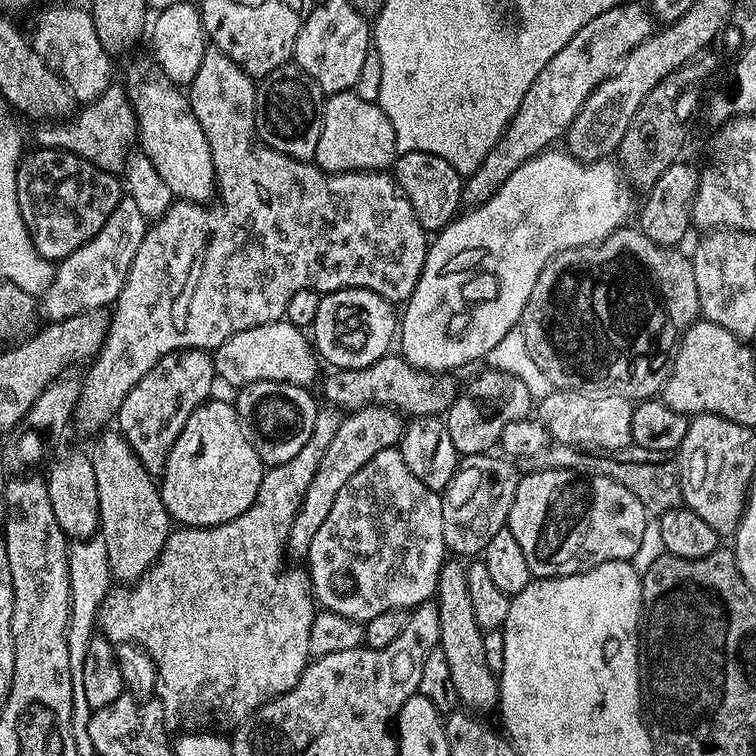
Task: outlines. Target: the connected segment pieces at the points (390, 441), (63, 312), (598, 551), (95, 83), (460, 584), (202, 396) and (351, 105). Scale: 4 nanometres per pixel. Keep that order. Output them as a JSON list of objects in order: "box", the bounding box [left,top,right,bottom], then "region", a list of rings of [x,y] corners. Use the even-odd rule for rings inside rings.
[{"box":[288,404,405,557],"region":[[[369,404],[366,408],[349,411],[341,419],[338,434],[334,434],[330,447],[326,449],[326,455],[322,457],[318,471],[306,490],[306,498],[302,498],[302,506],[298,506],[298,514],[294,514],[294,526],[290,526],[288,539],[289,557],[307,557],[310,542],[314,542],[314,534],[318,534],[322,522],[326,522],[326,517],[330,515],[334,498],[338,498],[338,490],[342,490],[342,486],[346,486],[346,482],[350,482],[350,478],[354,478],[354,474],[358,474],[358,470],[362,470],[362,466],[366,466],[374,454],[397,447],[405,423],[405,417],[395,408],[383,408],[380,404]]]},{"box":[42,195,150,322],"region":[[[127,195],[121,198],[118,206],[114,206],[114,214],[106,218],[106,226],[102,226],[102,230],[98,230],[98,234],[94,234],[90,242],[86,242],[78,250],[74,250],[74,254],[55,265],[50,286],[42,293],[43,319],[48,322],[65,320],[95,308],[115,305],[118,294],[126,282],[126,274],[130,274],[130,262],[134,262],[134,254],[138,254],[138,246],[142,246],[142,238],[148,233],[149,227],[150,221],[142,214],[142,210],[138,210],[134,198]]]},{"box":[506,468,650,578],"region":[[[547,468],[541,472],[532,470],[527,474],[521,475],[518,482],[518,494],[514,494],[514,506],[510,506],[510,514],[506,527],[514,534],[518,546],[522,546],[522,555],[526,557],[526,566],[530,566],[533,577],[547,578],[550,576],[569,576],[575,572],[585,572],[599,564],[606,562],[614,562],[615,560],[631,561],[633,554],[638,550],[638,545],[642,543],[642,533],[646,530],[650,513],[642,506],[642,502],[638,502],[638,498],[634,498],[634,494],[630,494],[630,490],[626,490],[626,486],[622,486],[617,480],[612,480],[609,476],[598,476],[595,474],[581,474],[575,472],[573,468]]]},{"box":[30,4,113,105],"region":[[[52,4],[36,16],[36,29],[30,32],[30,43],[34,51],[58,73],[70,90],[73,101],[81,105],[97,100],[113,83],[110,54],[94,30],[91,11],[75,8],[72,4]]]},{"box":[434,559,500,713],"region":[[[445,559],[436,583],[434,602],[438,606],[440,623],[438,647],[442,650],[442,654],[446,654],[457,701],[468,710],[479,710],[484,713],[492,708],[493,711],[500,703],[500,681],[498,674],[490,670],[489,664],[486,663],[485,629],[481,628],[478,618],[474,618],[474,602],[470,602],[468,570],[459,559]]]},{"box":[118,348,217,474],"region":[[[180,348],[176,352],[166,354],[137,382],[134,390],[126,394],[118,413],[118,431],[126,438],[126,442],[130,442],[134,454],[140,459],[145,470],[153,474],[163,473],[166,458],[174,442],[178,442],[182,426],[186,426],[186,418],[190,418],[196,407],[213,395],[212,383],[217,383],[217,380],[216,361],[211,351],[202,348]]]},{"box":[314,90,398,172],"region":[[[354,90],[331,93],[324,101],[322,122],[314,163],[323,172],[378,172],[387,169],[398,155],[390,118],[377,101],[358,98]]]}]

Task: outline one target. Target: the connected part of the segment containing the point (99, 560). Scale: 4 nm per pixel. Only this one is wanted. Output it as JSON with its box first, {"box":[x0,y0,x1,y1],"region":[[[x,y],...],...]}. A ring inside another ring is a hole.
{"box":[66,538,114,688],"region":[[[99,538],[77,539],[68,550],[68,569],[70,570],[70,610],[66,651],[70,654],[70,678],[76,676],[76,688],[84,688],[82,670],[86,663],[90,638],[97,635],[100,607],[114,584],[112,571],[108,565],[106,542]]]}

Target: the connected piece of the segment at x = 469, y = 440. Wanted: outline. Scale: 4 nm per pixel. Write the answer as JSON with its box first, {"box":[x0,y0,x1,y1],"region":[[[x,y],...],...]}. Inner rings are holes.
{"box":[446,371,534,457],"region":[[[487,371],[474,377],[465,388],[463,385],[456,401],[448,407],[446,413],[450,438],[461,457],[478,456],[495,449],[507,424],[529,415],[534,408],[534,397],[530,390],[526,390],[522,378],[514,378],[514,374],[506,372]]]}

